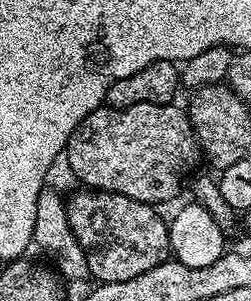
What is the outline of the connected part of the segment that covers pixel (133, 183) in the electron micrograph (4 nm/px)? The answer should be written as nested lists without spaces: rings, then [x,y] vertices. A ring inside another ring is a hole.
[[[133,103],[133,107],[124,109],[94,109],[73,131],[65,150],[67,165],[71,168],[72,175],[83,184],[80,186],[91,191],[120,193],[129,199],[137,199],[154,206],[158,206],[159,201],[167,201],[170,197],[177,196],[179,188],[183,185],[183,176],[201,161],[199,141],[195,137],[191,121],[186,112],[177,106],[175,103]]]

